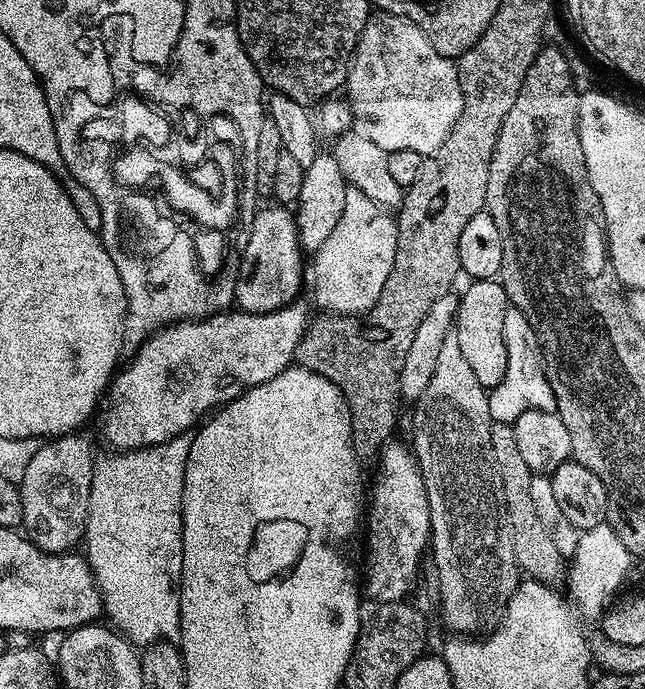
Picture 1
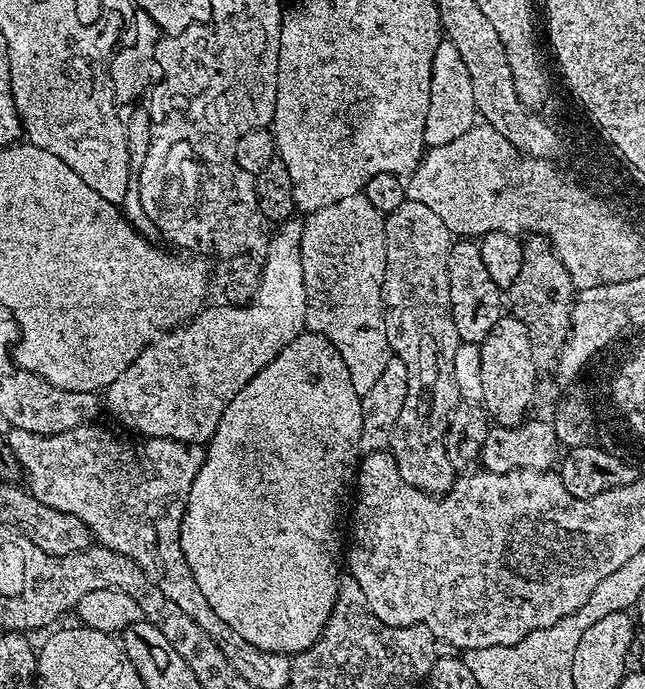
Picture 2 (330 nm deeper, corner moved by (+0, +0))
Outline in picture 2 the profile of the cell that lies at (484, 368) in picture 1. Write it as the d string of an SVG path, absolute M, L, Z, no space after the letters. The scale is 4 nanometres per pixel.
M460 238L453 243L448 259L448 273L450 274L450 310L454 318L454 330L458 330L458 338L462 344L481 345L496 331L496 327L500 324L500 317L505 315L505 293L494 282L494 278L490 278L486 265L482 263L482 250L479 243L471 239Z

